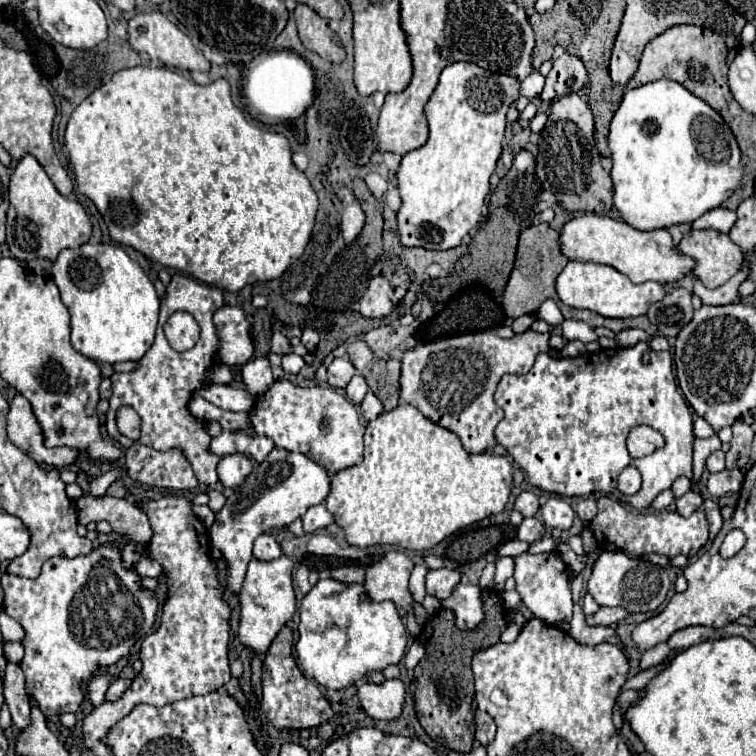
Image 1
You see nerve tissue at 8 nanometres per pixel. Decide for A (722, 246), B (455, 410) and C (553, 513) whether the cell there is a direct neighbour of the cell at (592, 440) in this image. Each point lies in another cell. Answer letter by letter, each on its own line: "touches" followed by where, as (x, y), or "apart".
A: apart
B: touches (499, 383)
C: touches (560, 496)

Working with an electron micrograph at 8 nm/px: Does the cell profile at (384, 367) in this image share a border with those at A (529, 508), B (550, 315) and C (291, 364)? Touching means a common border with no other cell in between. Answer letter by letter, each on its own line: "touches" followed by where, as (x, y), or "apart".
A: apart
B: apart
C: apart

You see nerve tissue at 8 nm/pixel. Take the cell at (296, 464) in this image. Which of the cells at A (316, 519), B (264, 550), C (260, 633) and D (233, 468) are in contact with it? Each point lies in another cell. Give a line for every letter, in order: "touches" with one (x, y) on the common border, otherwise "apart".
A: touches (309, 508)
B: touches (255, 539)
C: touches (245, 575)
D: touches (246, 478)

